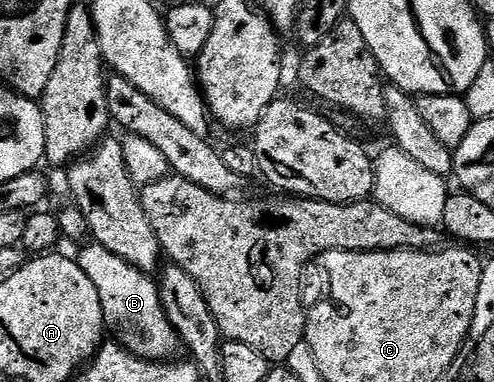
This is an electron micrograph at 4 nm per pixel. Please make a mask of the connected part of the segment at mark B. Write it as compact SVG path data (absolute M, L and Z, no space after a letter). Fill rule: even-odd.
M95 241L88 244L82 247L85 248L77 254L76 260L89 275L90 281L98 287L105 320L120 327L125 348L148 360L173 358L177 349L180 349L182 340L164 311L159 284L149 274L142 272L106 246Z

